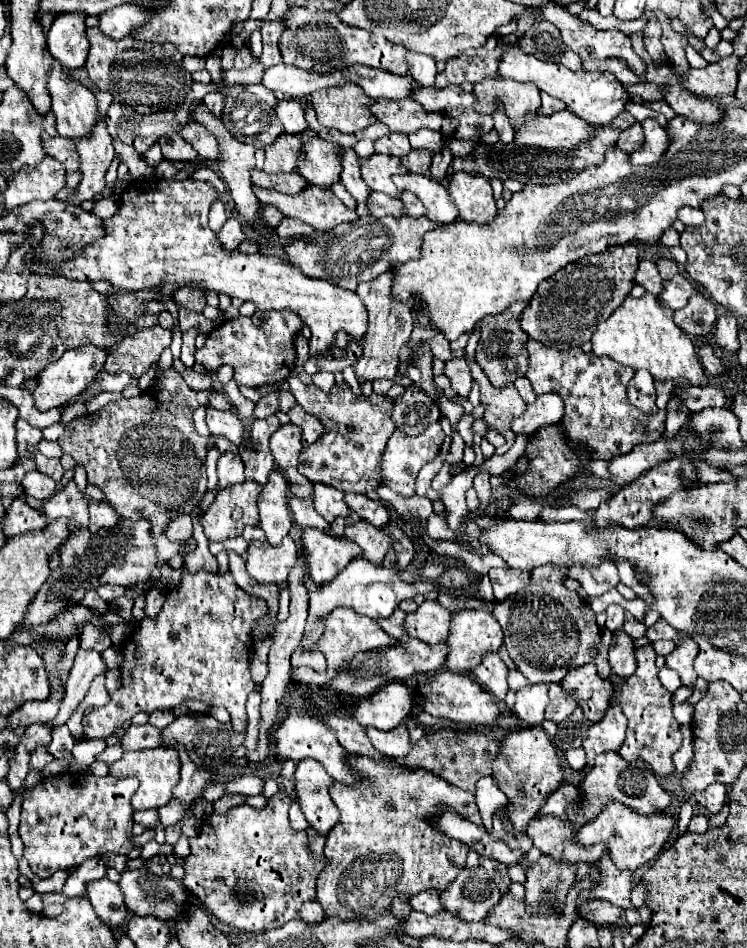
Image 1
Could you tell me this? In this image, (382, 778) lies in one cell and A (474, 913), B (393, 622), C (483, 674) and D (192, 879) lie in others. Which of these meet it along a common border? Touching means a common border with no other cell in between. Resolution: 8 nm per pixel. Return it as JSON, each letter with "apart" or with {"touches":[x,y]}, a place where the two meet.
{"A":{"touches":[454,879]},"B":"apart","C":"apart","D":{"touches":[316,887]}}

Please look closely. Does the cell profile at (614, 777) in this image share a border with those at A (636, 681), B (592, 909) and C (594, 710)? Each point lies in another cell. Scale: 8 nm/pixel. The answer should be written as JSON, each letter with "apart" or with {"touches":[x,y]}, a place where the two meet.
{"A":{"touches":[631,760]},"B":"apart","C":"apart"}

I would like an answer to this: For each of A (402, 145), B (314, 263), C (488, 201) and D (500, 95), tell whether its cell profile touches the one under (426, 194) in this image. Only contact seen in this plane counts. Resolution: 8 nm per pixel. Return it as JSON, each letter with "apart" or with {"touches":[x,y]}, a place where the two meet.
{"A":"apart","B":{"touches":[432,221]},"C":{"touches":[454,202]},"D":"apart"}

